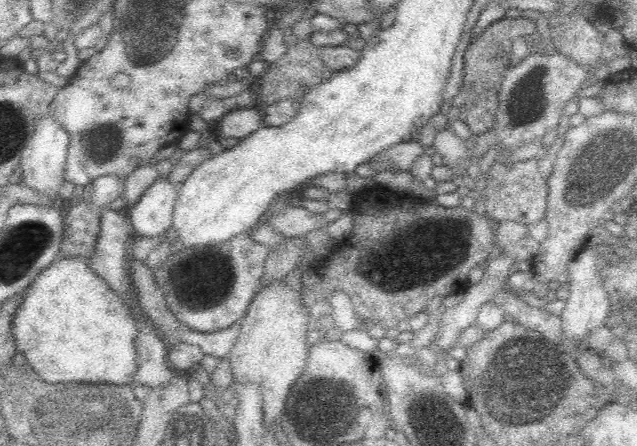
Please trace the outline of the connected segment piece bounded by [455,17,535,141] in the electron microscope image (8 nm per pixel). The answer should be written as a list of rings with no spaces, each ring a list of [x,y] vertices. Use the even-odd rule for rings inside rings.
[[[504,18],[494,21],[487,27],[484,34],[480,34],[472,44],[467,46],[463,54],[464,68],[462,70],[463,86],[467,88],[468,96],[464,104],[459,107],[460,113],[455,118],[458,122],[468,125],[472,133],[472,141],[483,133],[490,132],[496,121],[496,108],[498,108],[498,88],[504,78],[508,64],[508,52],[516,38],[535,33],[535,18]]]

